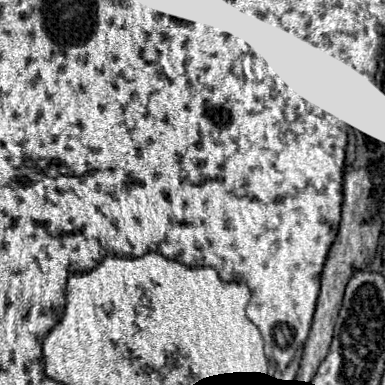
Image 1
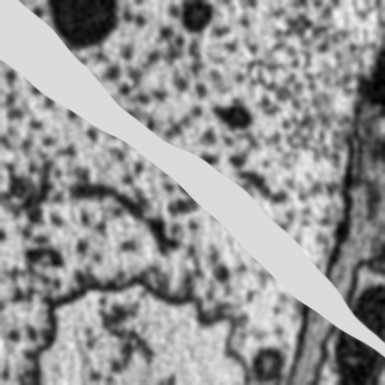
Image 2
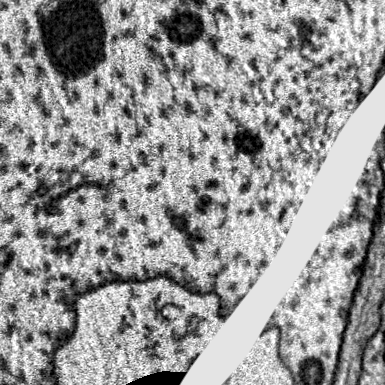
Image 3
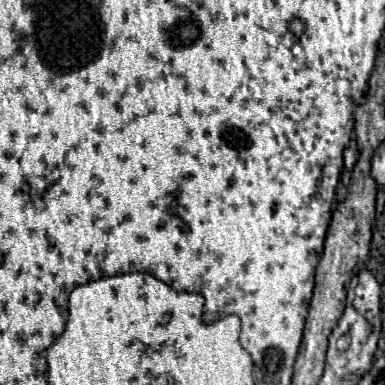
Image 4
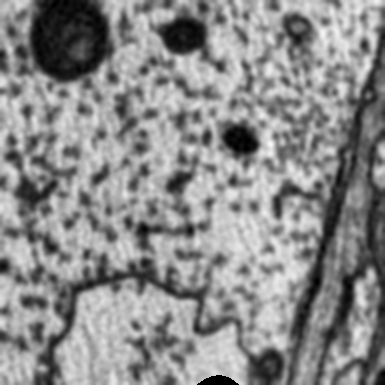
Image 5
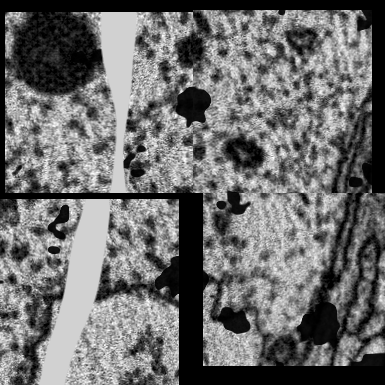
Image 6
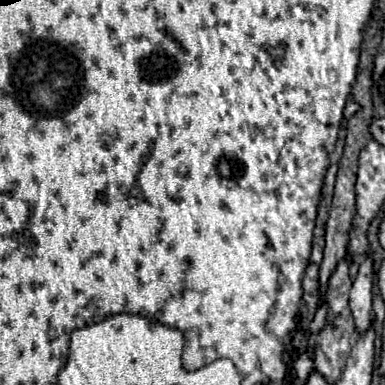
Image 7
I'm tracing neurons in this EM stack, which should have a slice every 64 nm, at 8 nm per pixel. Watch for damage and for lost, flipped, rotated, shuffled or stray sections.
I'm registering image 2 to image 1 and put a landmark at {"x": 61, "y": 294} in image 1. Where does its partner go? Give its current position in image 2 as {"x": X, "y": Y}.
{"x": 44, "y": 321}

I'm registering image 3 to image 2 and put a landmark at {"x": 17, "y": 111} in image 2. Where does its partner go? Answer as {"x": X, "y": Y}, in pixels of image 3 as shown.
{"x": 47, "y": 105}

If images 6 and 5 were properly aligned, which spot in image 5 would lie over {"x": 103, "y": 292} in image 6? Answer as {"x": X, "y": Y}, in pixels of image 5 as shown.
{"x": 101, "y": 284}

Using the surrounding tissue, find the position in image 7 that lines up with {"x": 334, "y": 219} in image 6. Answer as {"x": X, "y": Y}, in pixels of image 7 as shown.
{"x": 300, "y": 257}

